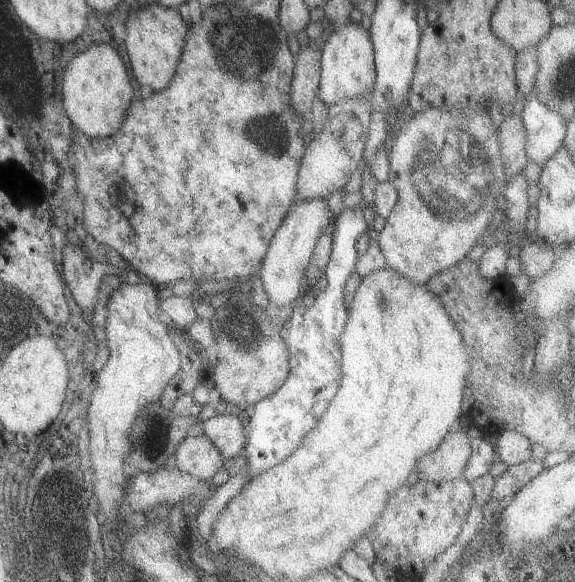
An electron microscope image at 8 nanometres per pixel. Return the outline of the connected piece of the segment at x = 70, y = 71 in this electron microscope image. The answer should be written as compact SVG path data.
M91 44L89 48L77 48L67 60L63 71L63 110L73 126L89 141L113 136L123 122L125 110L131 102L131 86L127 72L117 52L107 44Z

